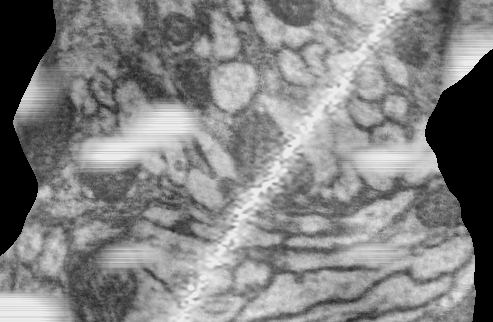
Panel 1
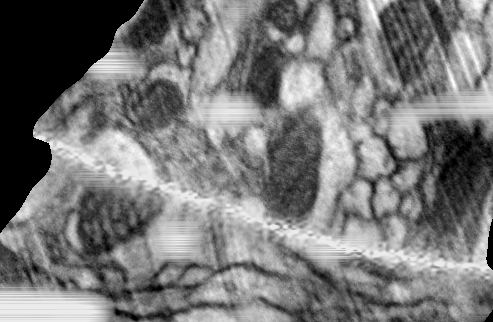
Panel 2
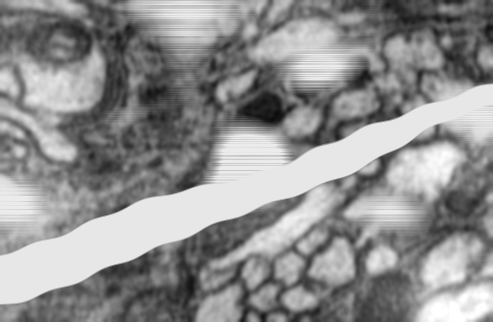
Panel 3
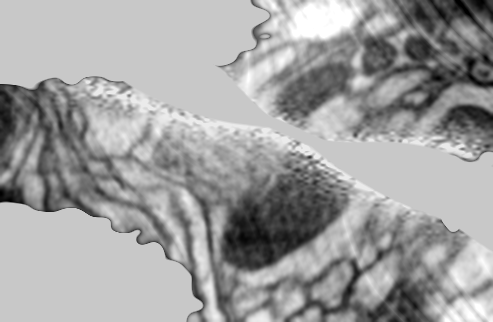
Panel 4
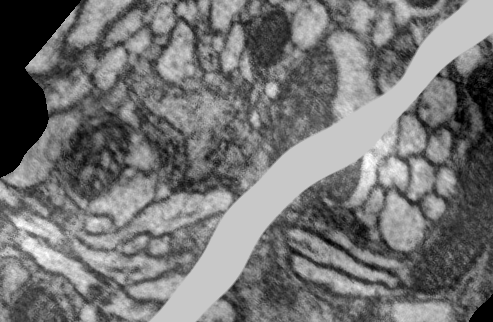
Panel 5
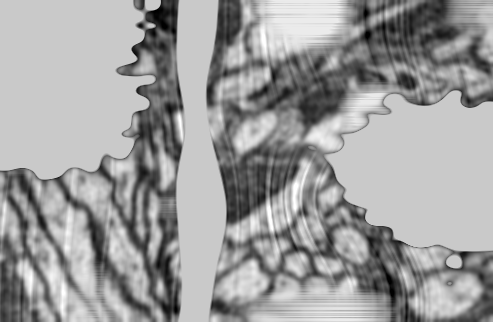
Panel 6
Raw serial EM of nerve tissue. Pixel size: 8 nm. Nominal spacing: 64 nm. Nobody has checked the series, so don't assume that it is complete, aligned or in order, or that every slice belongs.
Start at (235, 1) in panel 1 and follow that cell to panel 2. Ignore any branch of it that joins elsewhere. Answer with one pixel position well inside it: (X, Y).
(348, 26)

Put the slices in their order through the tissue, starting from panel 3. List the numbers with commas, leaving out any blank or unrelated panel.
3, 5, 4, 2, 6, 1

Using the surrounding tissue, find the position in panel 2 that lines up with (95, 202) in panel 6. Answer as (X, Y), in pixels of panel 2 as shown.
(253, 286)

